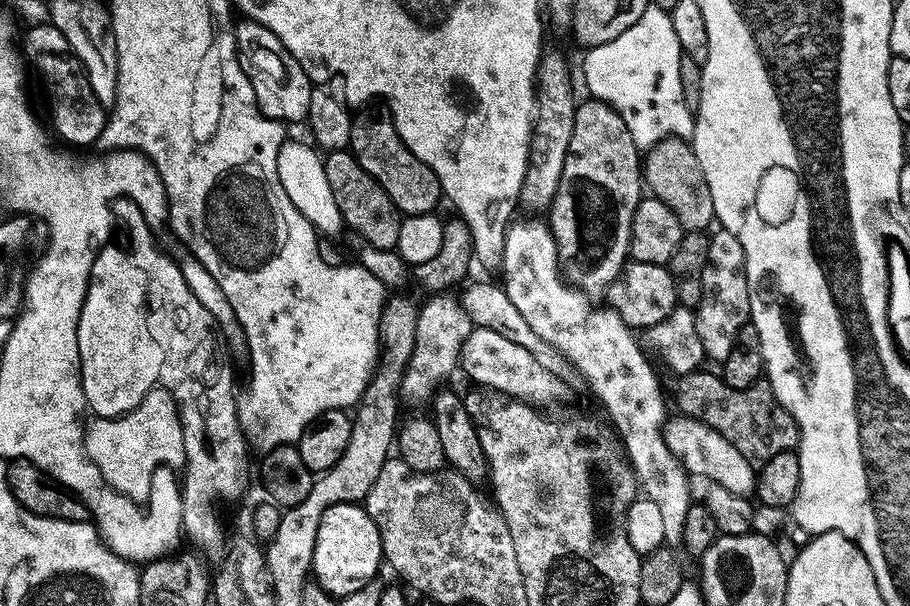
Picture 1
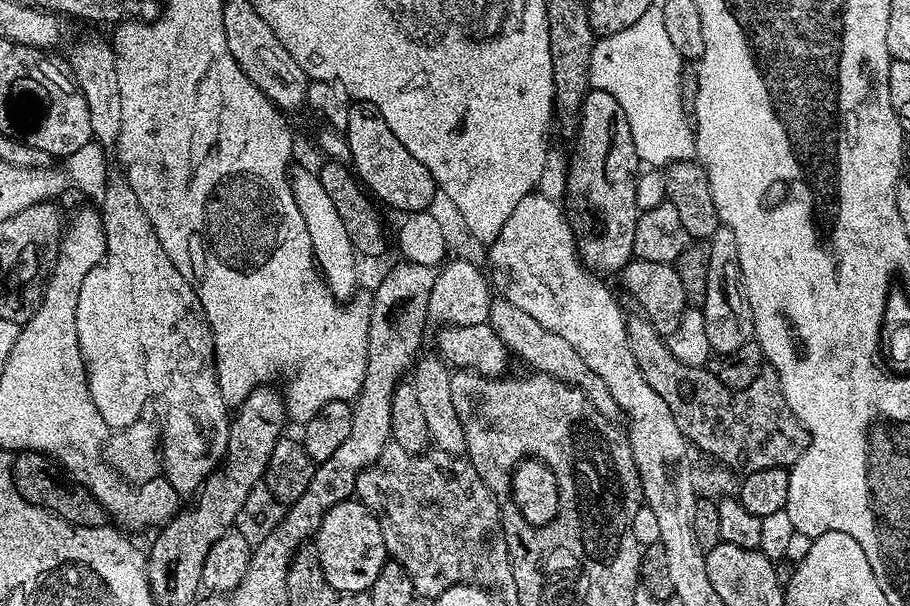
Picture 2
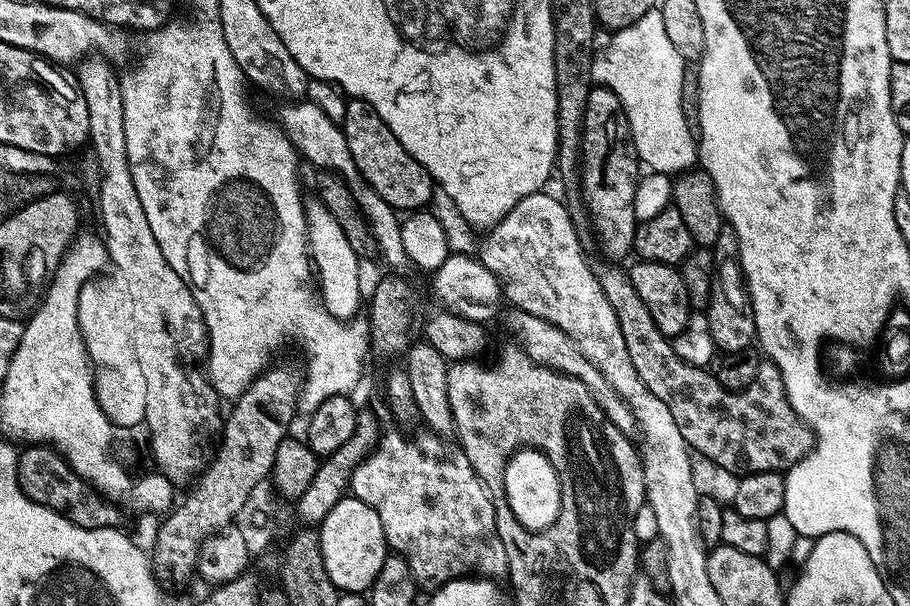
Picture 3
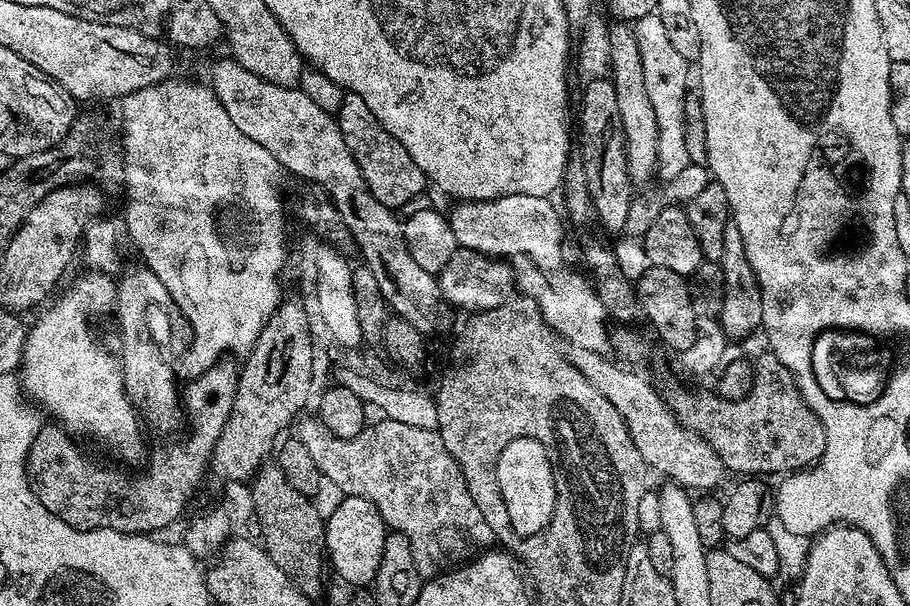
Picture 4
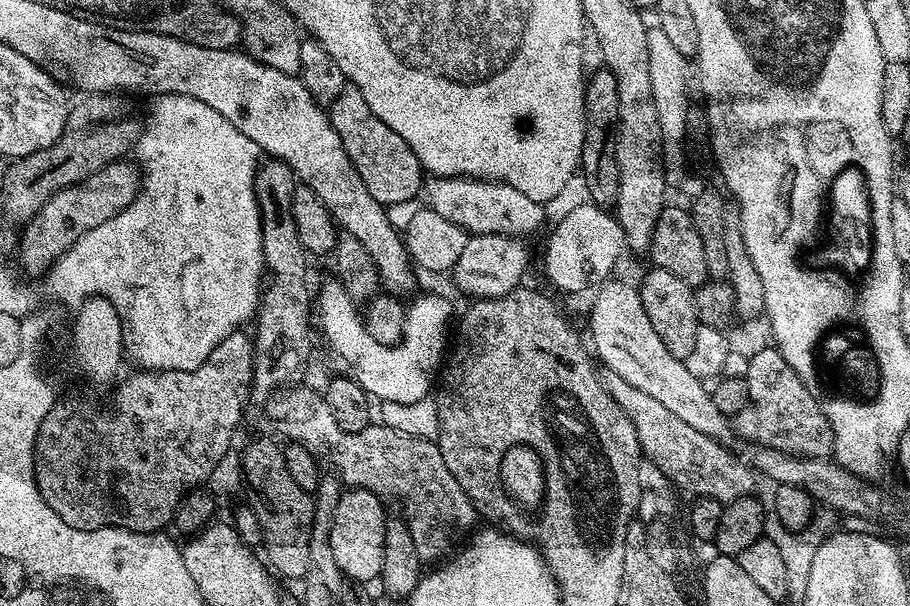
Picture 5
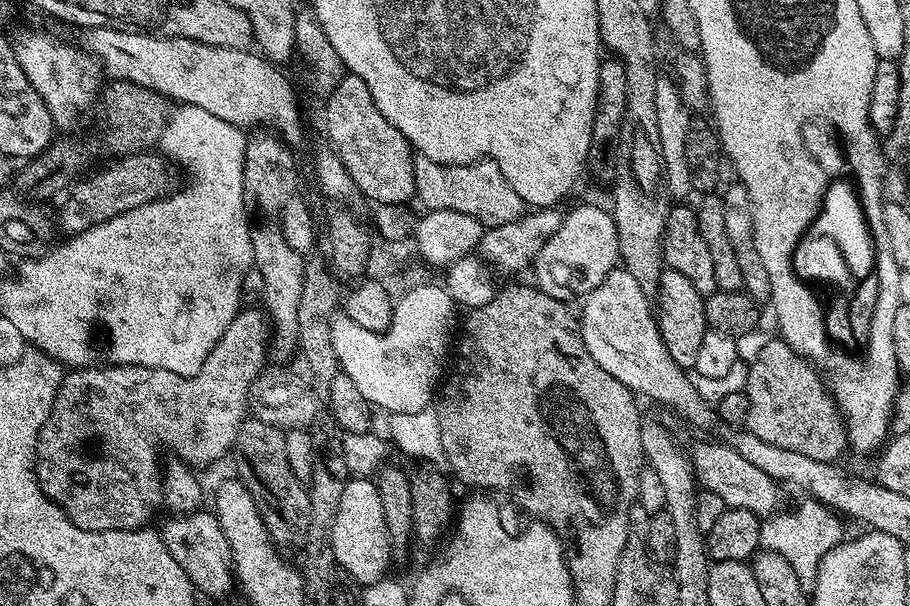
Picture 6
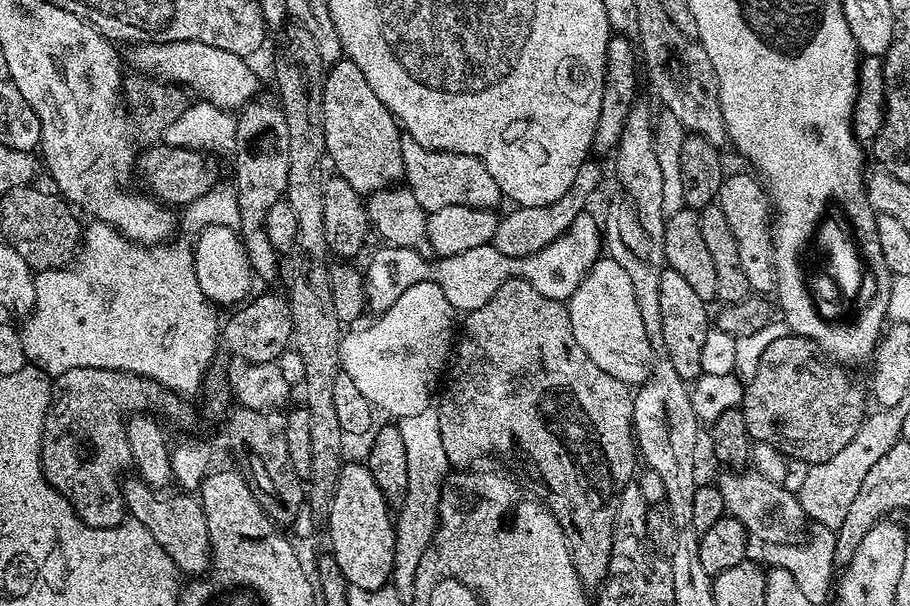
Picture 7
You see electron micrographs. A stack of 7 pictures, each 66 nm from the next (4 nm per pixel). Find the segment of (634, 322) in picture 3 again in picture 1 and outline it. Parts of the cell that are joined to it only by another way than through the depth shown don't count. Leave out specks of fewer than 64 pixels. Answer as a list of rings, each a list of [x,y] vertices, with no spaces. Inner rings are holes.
[[[697,370],[687,372],[673,379],[672,392],[670,388],[670,400],[676,403],[675,410],[681,417],[696,419],[704,423],[710,430],[717,431],[718,434],[730,442],[741,454],[751,462],[763,462],[774,458],[774,454],[793,451],[800,443],[800,427],[794,422],[794,418],[786,409],[780,405],[774,390],[768,385],[767,379],[761,378],[755,384],[745,388],[731,388],[726,386],[726,382],[719,375],[712,372]]]

